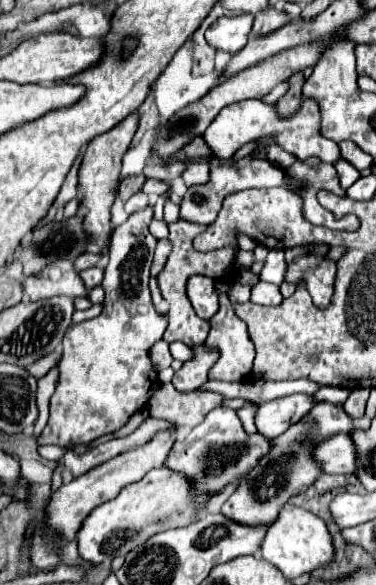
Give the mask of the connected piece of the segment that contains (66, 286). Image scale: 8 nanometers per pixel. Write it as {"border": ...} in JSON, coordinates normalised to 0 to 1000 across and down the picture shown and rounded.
{"border":[[[165,443],[122,453],[106,470],[74,474],[64,480],[64,504],[80,515],[106,515],[149,504],[229,508],[234,497],[213,480],[213,470],[197,460],[197,450],[181,443]]]}

